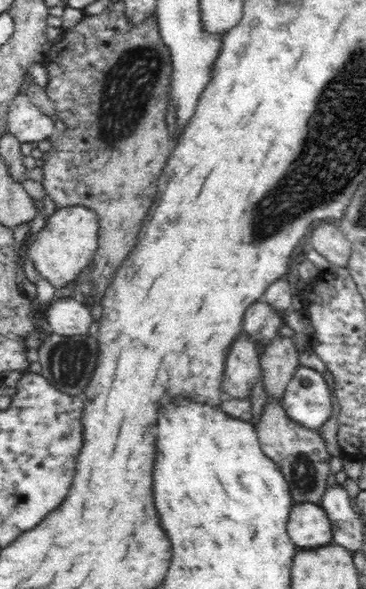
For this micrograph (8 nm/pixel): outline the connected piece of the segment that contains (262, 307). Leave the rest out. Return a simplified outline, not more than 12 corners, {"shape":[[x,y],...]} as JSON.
{"shape":[[260,299],[247,308],[242,331],[266,346],[283,314]]}

